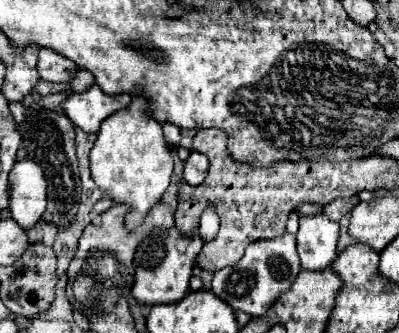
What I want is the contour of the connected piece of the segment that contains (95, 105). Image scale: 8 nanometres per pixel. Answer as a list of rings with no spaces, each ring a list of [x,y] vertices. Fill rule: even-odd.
[[[94,84],[84,94],[68,96],[62,104],[62,110],[66,112],[66,116],[70,118],[70,122],[74,126],[84,130],[86,134],[92,134],[92,132],[98,132],[100,124],[108,116],[112,116],[118,110],[128,108],[130,102],[132,102],[130,94],[122,93],[116,94],[116,96],[108,96]]]

